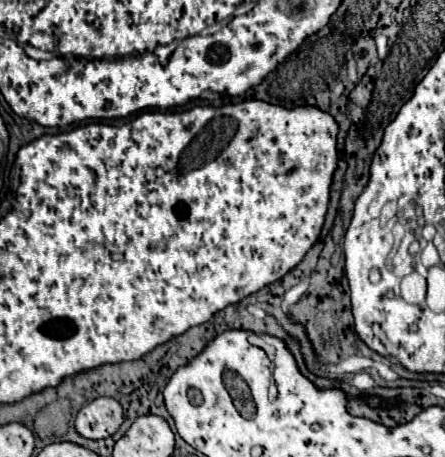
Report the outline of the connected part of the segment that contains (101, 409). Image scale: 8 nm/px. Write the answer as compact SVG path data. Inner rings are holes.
M99 397L79 411L79 425L75 425L75 429L81 437L99 441L115 435L123 421L121 403L113 397Z

